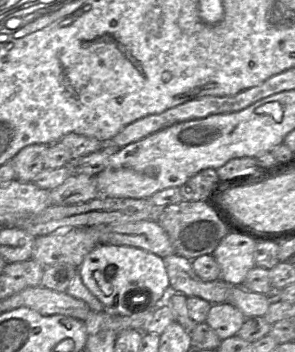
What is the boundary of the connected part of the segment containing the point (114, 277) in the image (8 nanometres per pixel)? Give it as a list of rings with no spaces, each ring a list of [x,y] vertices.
[[[99,244],[86,255],[78,268],[84,285],[112,314],[131,315],[130,297],[144,293],[149,299],[149,307],[156,308],[167,300],[170,282],[164,259],[152,252],[131,246]]]

